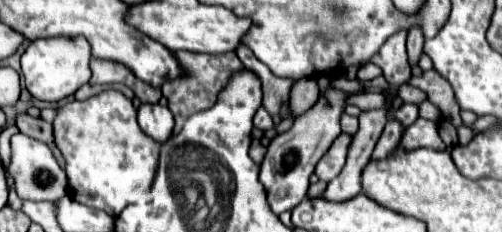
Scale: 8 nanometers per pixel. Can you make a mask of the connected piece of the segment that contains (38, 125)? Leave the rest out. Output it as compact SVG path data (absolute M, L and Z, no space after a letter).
M18 113L16 115L16 127L20 129L20 133L28 135L28 137L34 137L38 141L44 141L46 145L50 145L50 149L54 151L56 159L60 161L60 165L64 167L64 159L60 155L60 151L56 149L54 145L54 137L52 137L52 125L46 123L46 121L40 121L40 119L34 119L30 115L24 115L24 113Z

